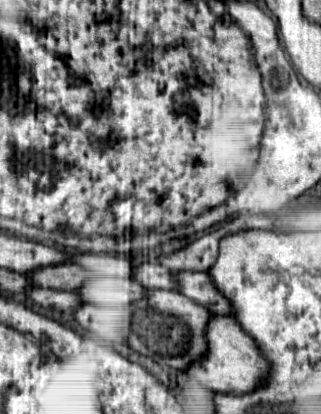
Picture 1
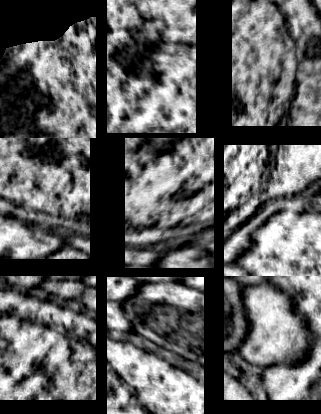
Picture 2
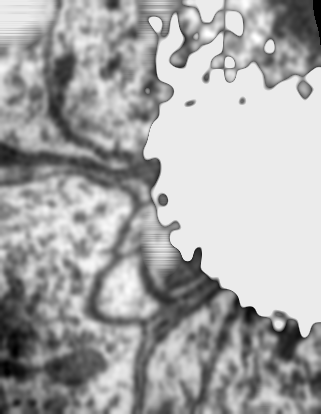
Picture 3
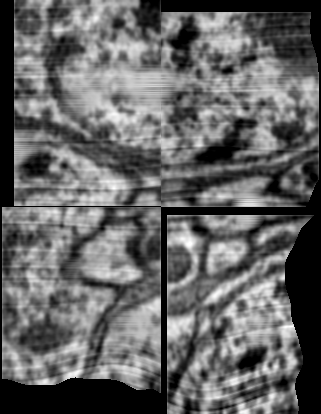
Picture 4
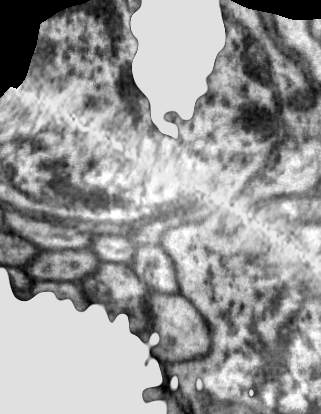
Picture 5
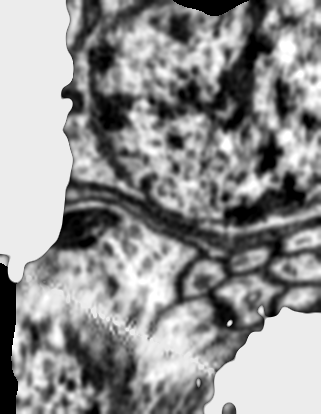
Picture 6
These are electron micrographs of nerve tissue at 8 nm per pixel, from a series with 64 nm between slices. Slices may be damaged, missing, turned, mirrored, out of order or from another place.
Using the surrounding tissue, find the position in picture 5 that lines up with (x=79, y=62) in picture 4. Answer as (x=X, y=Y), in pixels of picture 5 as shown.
(x=251, y=134)

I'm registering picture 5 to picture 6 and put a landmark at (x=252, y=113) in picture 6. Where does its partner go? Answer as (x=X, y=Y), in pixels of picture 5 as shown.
(x=120, y=117)

